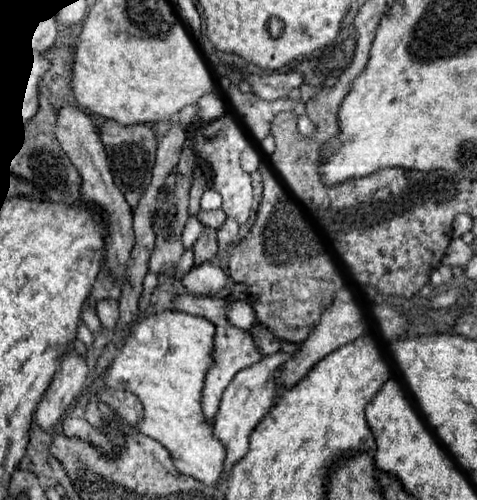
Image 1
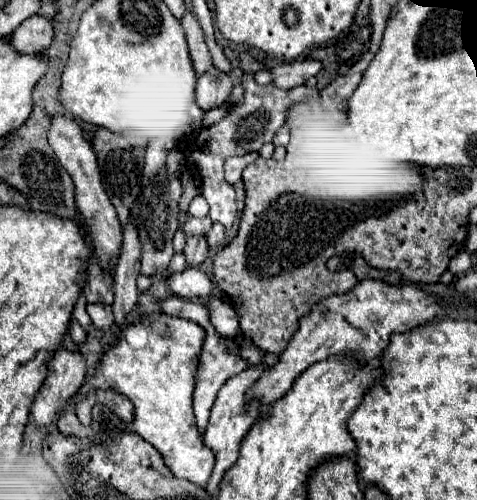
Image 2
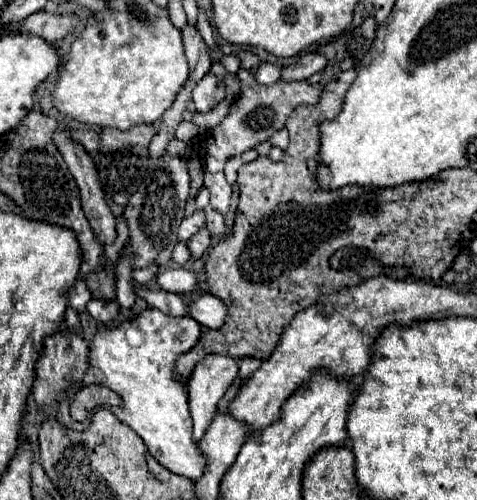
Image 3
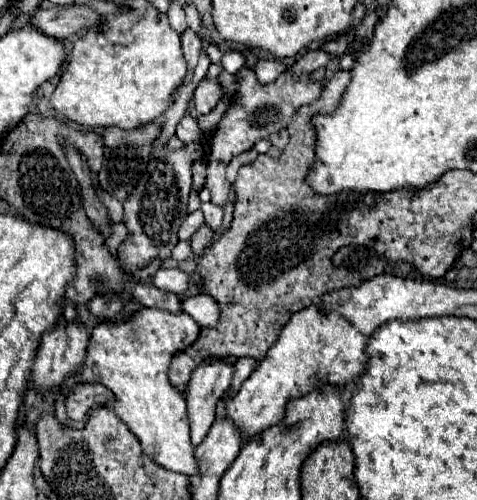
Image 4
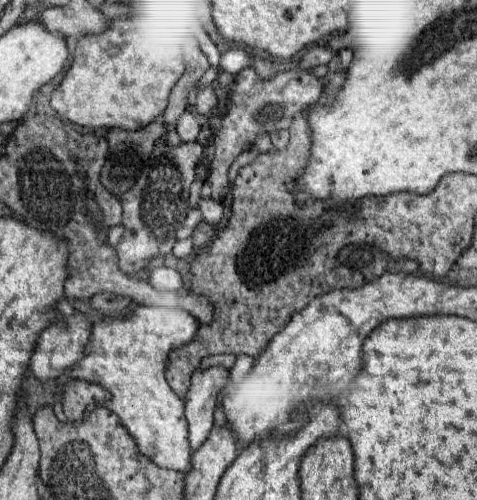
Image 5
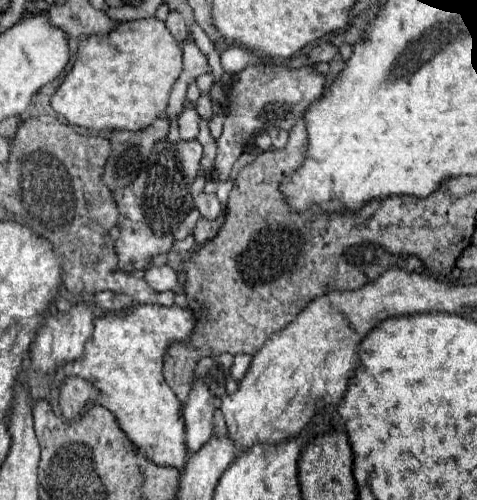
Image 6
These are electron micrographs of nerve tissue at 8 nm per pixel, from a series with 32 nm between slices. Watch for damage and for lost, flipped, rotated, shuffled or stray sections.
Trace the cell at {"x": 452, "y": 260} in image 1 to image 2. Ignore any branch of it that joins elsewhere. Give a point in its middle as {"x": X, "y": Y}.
{"x": 475, "y": 240}

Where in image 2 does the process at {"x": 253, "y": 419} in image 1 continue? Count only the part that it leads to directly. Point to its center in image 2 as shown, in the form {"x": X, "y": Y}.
{"x": 235, "y": 412}

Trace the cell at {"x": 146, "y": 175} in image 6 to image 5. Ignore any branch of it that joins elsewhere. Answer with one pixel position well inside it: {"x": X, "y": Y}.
{"x": 155, "y": 206}

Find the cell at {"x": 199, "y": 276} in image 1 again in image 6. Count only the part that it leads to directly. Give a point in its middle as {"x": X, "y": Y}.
{"x": 161, "y": 278}

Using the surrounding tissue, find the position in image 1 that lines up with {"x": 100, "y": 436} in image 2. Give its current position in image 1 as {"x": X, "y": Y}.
{"x": 105, "y": 433}

